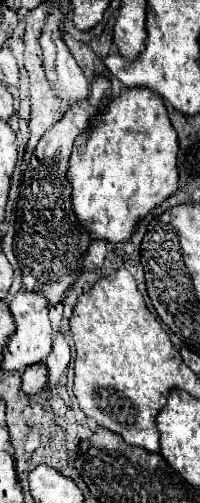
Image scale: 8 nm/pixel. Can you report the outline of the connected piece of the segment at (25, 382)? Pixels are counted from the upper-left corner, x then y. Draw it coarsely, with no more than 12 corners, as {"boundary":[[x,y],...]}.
{"boundary":[[34,364],[22,374],[22,392],[36,396],[48,380],[46,364]]}

